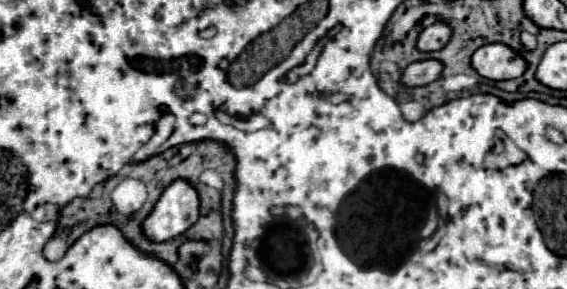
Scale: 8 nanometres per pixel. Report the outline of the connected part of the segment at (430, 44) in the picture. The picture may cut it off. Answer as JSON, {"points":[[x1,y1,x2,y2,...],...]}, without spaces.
{"points":[[437,21,431,27,421,31,417,47,421,51,437,51,437,49,441,49,441,47,445,47,449,43,451,35,453,35,451,27,445,21]]}

